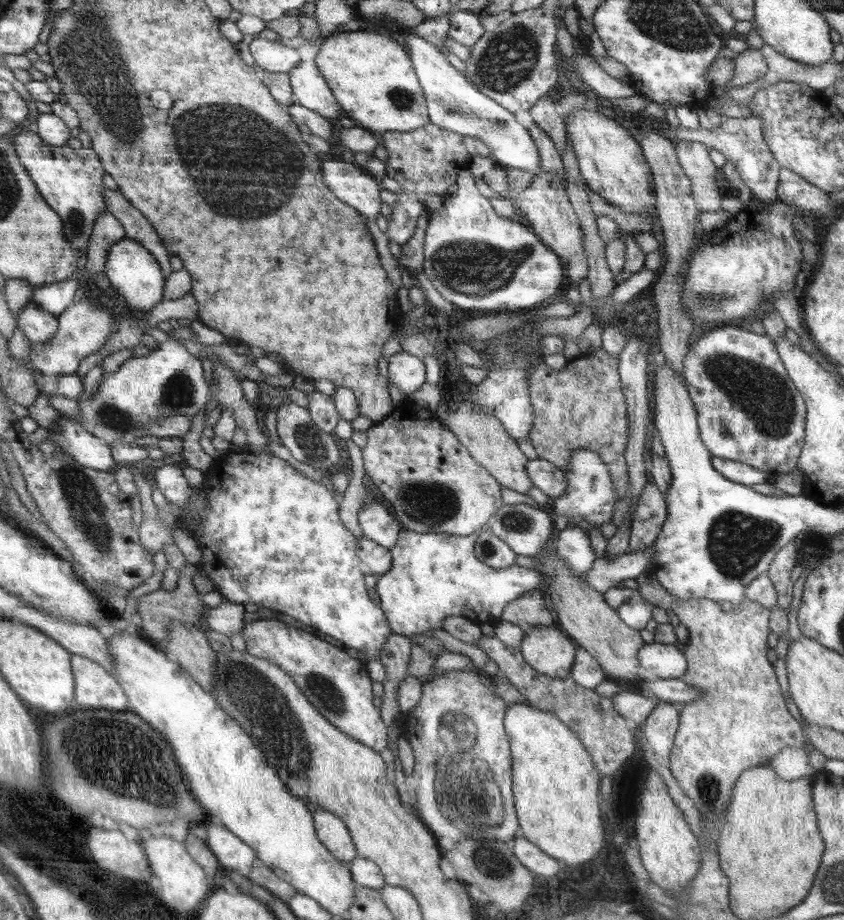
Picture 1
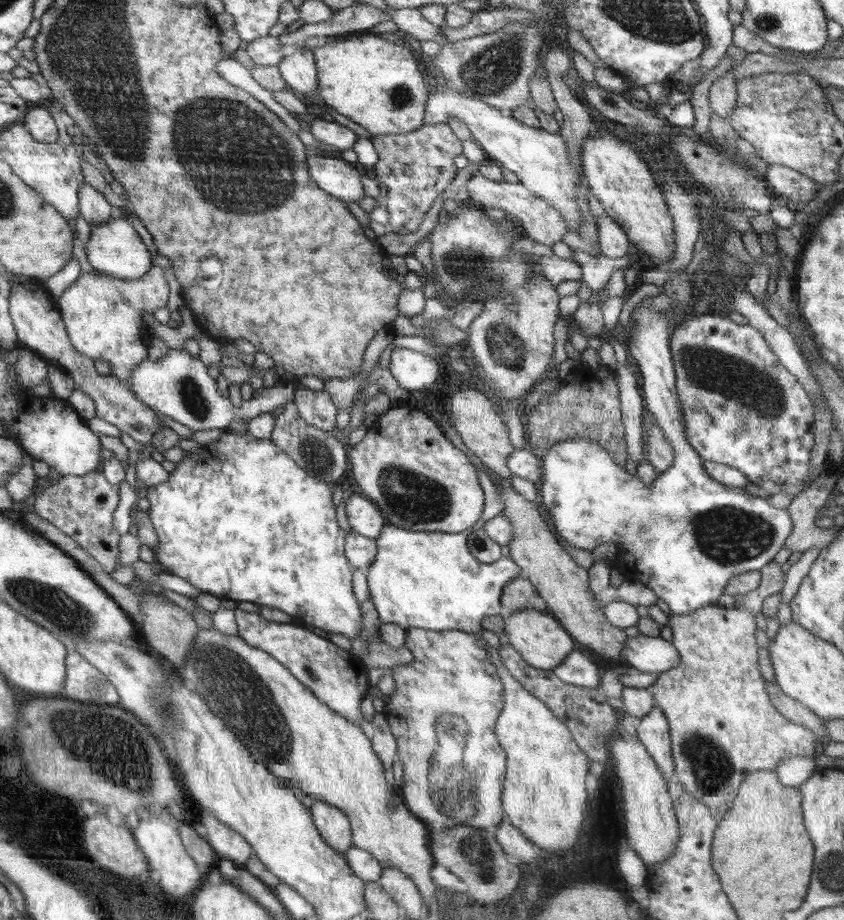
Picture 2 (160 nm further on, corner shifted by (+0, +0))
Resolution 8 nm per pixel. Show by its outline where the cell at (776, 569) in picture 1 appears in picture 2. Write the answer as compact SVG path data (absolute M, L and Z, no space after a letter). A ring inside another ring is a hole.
M772 561L768 563L764 568L761 568L761 581L758 585L758 589L754 590L749 595L746 595L743 601L743 606L740 608L725 608L718 604L710 604L708 606L699 608L691 613L685 615L671 615L669 622L666 624L672 630L672 642L679 652L680 662L669 671L661 672L657 679L647 688L656 698L658 707L662 709L664 716L667 718L669 724L669 737L671 740L671 753L673 756L675 772L679 778L679 783L682 785L685 792L690 793L690 796L698 798L709 809L714 815L714 819L721 821L724 817L725 812L730 808L730 804L734 801L734 798L738 794L738 790L742 781L745 779L747 774L756 771L774 771L781 760L792 758L793 756L816 756L816 739L817 736L809 728L800 726L791 720L788 720L781 712L774 708L774 705L769 699L767 690L765 689L765 679L758 669L758 644L756 643L756 637L754 637L755 630L758 628L757 622L754 620L754 615L757 612L761 612L762 603L772 596L772 594L780 594L784 583L785 575L780 569L782 563Z

